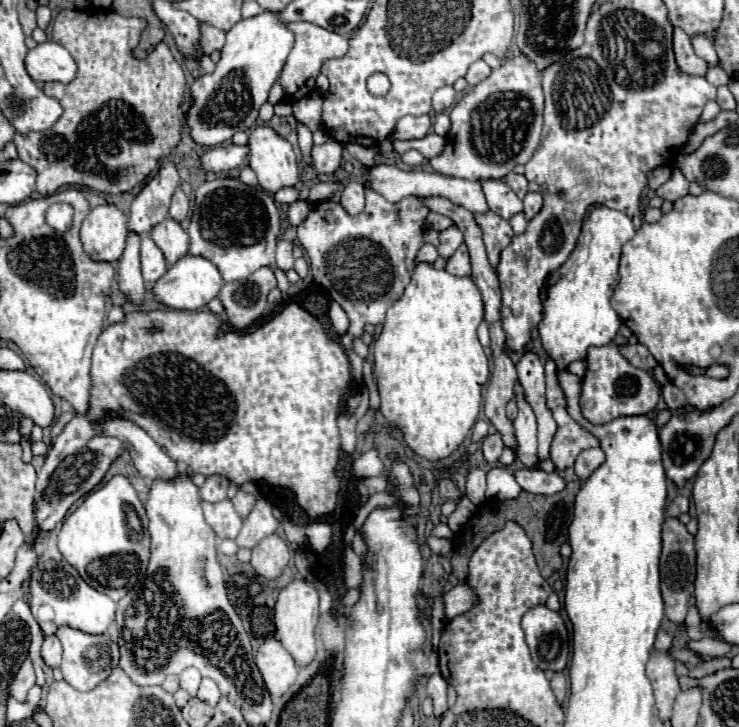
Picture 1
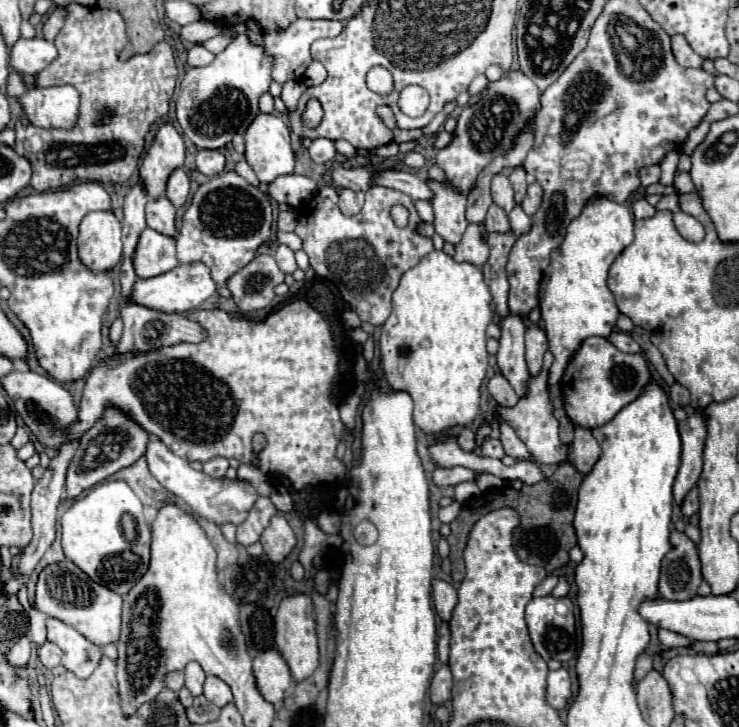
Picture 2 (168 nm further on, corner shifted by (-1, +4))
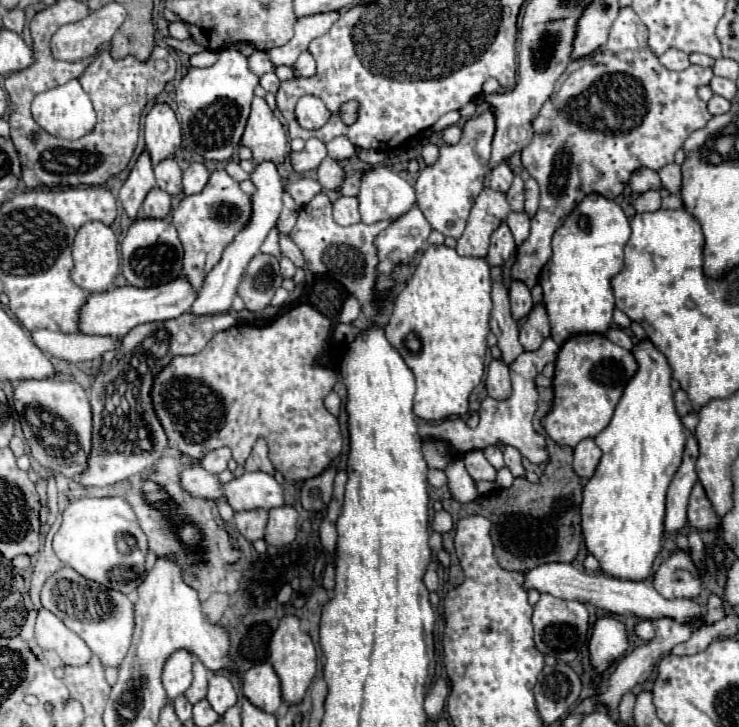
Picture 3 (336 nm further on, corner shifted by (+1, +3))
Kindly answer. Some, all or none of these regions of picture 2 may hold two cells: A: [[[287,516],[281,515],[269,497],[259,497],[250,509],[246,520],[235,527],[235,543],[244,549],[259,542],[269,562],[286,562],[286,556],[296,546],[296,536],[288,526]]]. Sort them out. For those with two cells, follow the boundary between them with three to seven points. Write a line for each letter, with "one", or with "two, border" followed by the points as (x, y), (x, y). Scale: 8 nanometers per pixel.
A: two, border (279, 514), (275, 515), (267, 523), (261, 531), (259, 540)

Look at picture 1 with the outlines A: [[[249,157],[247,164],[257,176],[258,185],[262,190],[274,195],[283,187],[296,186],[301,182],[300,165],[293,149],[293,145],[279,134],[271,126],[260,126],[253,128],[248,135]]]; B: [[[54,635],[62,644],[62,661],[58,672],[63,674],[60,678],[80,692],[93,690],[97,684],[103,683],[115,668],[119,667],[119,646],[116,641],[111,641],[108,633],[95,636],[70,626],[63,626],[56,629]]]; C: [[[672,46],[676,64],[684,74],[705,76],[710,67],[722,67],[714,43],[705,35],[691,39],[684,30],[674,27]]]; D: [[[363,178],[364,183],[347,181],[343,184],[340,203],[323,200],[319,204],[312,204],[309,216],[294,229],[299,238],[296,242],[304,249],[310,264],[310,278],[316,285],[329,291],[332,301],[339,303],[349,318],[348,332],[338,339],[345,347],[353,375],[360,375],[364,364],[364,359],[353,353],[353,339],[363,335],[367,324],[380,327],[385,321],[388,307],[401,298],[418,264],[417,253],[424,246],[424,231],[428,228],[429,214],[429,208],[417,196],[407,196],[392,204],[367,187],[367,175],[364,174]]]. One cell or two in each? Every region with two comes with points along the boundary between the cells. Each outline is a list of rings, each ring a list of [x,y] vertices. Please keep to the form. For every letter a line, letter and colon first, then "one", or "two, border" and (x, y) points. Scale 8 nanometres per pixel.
A: one
B: one
C: two, border (692, 39), (691, 45), (693, 50), (710, 66)
D: two, border (364, 183), (365, 202), (361, 211), (355, 214), (348, 213), (340, 203)

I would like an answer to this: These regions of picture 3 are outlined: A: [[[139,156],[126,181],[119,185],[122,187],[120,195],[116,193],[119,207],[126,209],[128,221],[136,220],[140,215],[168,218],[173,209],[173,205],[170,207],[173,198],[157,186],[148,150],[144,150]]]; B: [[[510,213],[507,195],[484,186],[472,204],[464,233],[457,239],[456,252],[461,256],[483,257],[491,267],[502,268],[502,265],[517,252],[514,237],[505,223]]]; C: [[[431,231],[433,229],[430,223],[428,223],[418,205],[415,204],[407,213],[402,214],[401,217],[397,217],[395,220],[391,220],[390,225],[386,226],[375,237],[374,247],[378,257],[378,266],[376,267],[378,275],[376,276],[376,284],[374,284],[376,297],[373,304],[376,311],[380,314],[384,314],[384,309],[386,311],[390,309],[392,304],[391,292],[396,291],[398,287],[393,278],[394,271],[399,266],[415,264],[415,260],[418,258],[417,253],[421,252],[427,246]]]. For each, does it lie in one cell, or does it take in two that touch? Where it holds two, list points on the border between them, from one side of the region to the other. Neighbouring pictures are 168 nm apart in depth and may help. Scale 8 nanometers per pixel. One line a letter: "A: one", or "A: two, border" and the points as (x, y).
A: two, border (156, 186), (143, 198), (140, 207), (142, 214)
B: two, border (504, 223), (502, 222), (489, 236), (488, 250), (485, 258)
C: one

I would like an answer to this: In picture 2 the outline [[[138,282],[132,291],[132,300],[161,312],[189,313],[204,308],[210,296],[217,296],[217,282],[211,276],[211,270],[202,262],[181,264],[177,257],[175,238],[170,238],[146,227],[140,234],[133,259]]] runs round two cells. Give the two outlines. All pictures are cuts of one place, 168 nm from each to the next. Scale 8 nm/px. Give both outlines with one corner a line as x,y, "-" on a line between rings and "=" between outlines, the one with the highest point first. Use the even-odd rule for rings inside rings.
146,227
140,234
133,259
138,279
164,274
179,266
175,238
=
202,262
181,264
166,272
148,279
139,279
132,291
132,300
161,312
189,313
204,308
210,296
217,296
217,282
211,276
211,270

